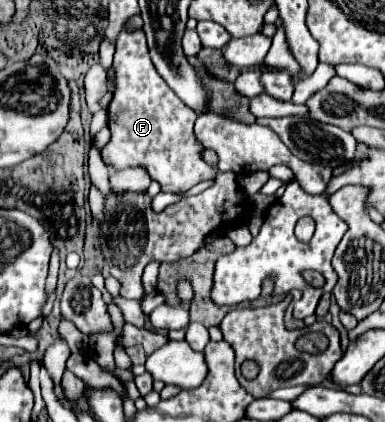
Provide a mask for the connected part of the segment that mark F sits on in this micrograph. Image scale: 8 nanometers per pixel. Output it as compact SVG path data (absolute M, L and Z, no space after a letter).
M143 31L121 33L117 37L113 69L115 69L115 79L117 79L117 91L115 91L113 101L109 105L111 139L101 149L101 157L103 157L105 165L111 167L111 169L125 169L125 167L141 165L149 171L151 179L161 183L161 191L171 191L171 193L185 193L193 185L197 185L199 181L215 179L217 171L201 159L201 145L195 141L195 135L193 135L193 123L197 119L197 113L191 111L167 87L167 83L163 83L163 77L157 75L157 71L151 63L151 57L147 53L147 43L145 43L145 33Z

